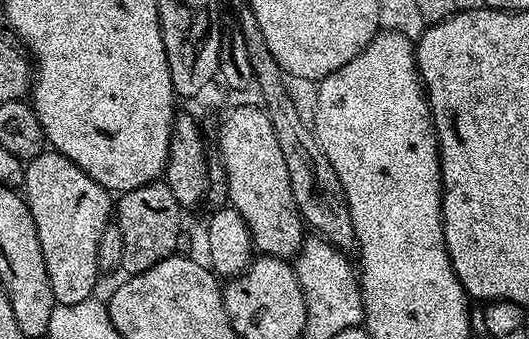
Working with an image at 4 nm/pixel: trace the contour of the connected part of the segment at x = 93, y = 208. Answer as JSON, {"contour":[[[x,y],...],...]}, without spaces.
{"contour":[[[44,150],[26,161],[26,165],[21,195],[37,226],[55,303],[76,304],[92,299],[96,295],[95,283],[101,277],[97,242],[101,242],[101,234],[113,216],[112,193],[93,182],[93,178],[89,178],[81,166],[65,158],[65,154],[54,150]]]}

